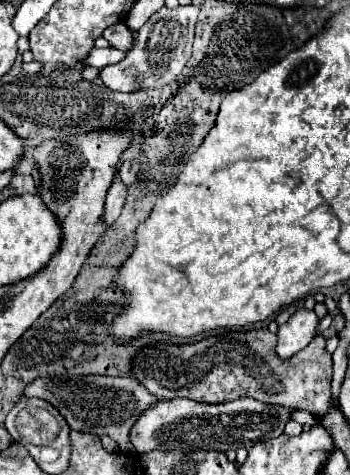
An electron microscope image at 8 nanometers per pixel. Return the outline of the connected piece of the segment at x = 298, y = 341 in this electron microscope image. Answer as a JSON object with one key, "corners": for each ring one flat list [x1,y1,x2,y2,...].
{"corners":[[299,308,295,314,291,314,291,318,283,326,279,326,277,356,291,358,299,350,303,350,317,334,317,322,319,318,315,316,315,312,309,312,305,308]]}

